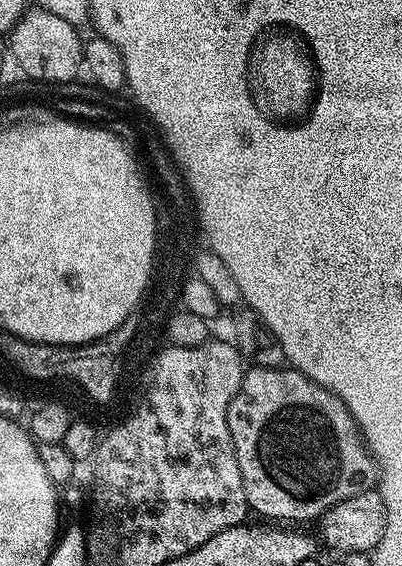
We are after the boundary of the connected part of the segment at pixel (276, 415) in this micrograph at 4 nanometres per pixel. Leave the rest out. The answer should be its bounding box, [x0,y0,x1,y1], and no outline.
[228,365,380,523]

